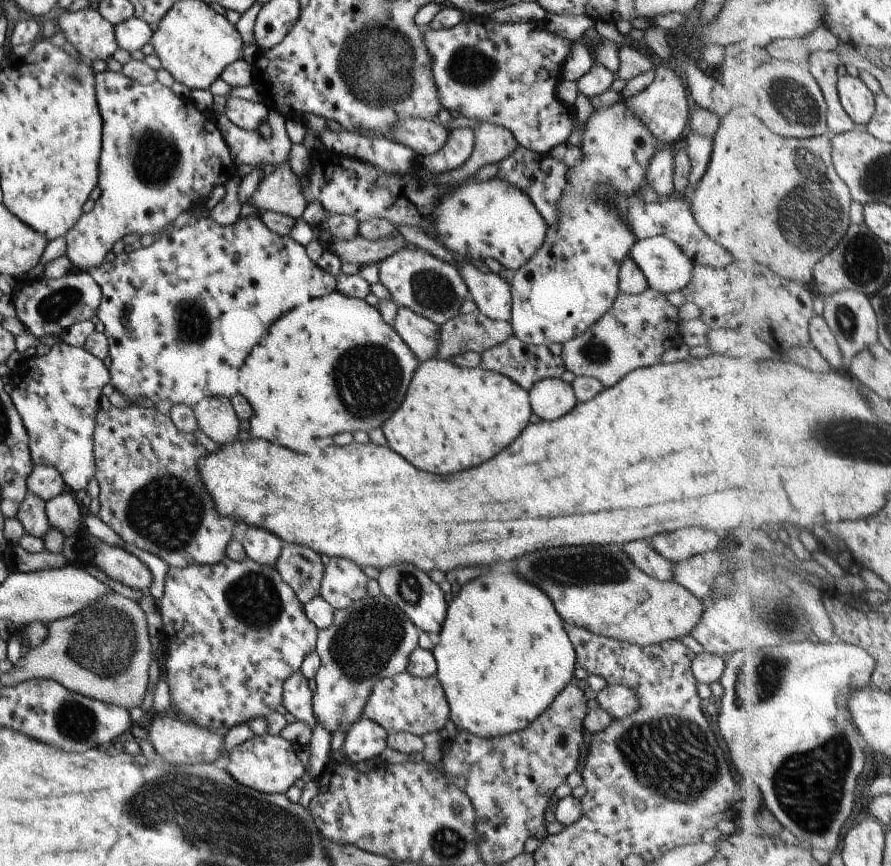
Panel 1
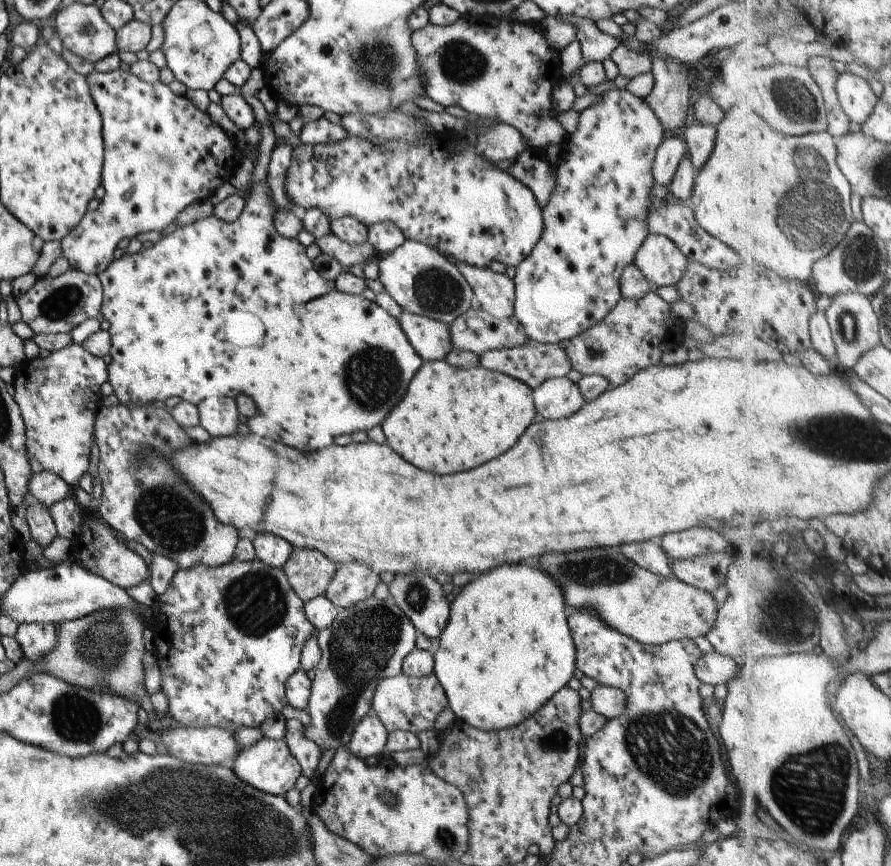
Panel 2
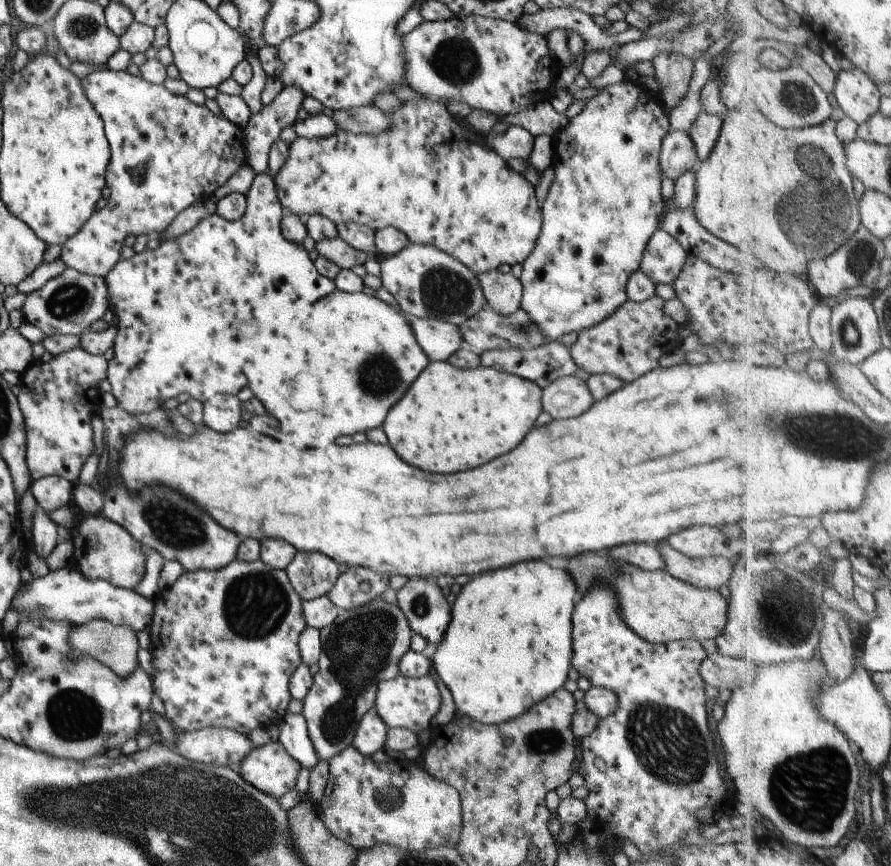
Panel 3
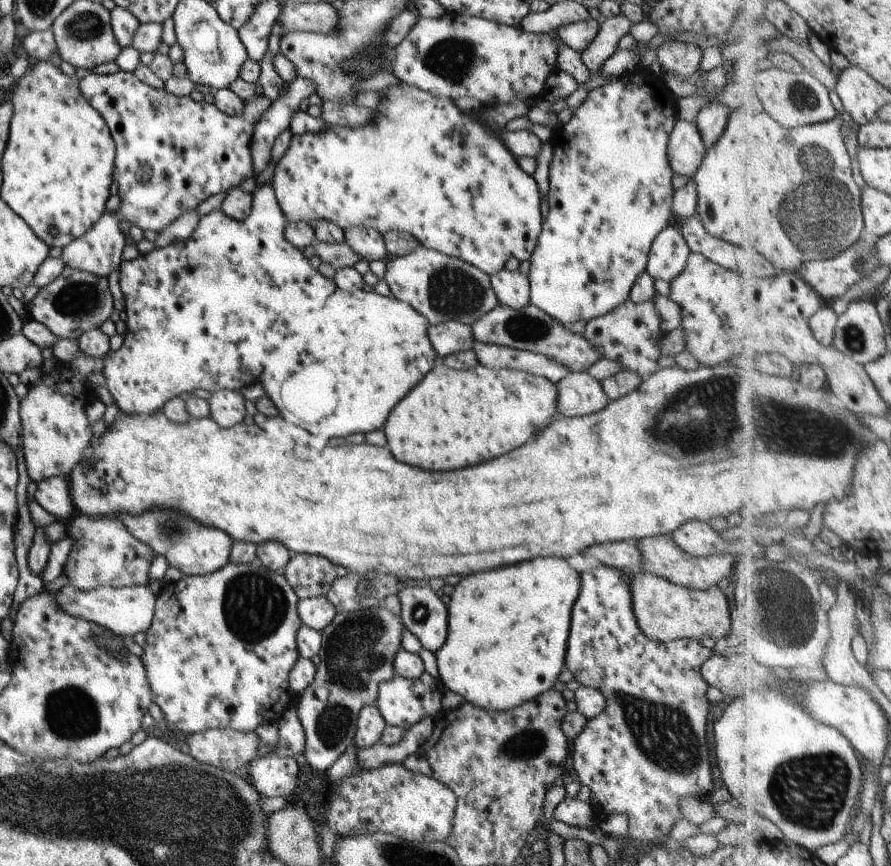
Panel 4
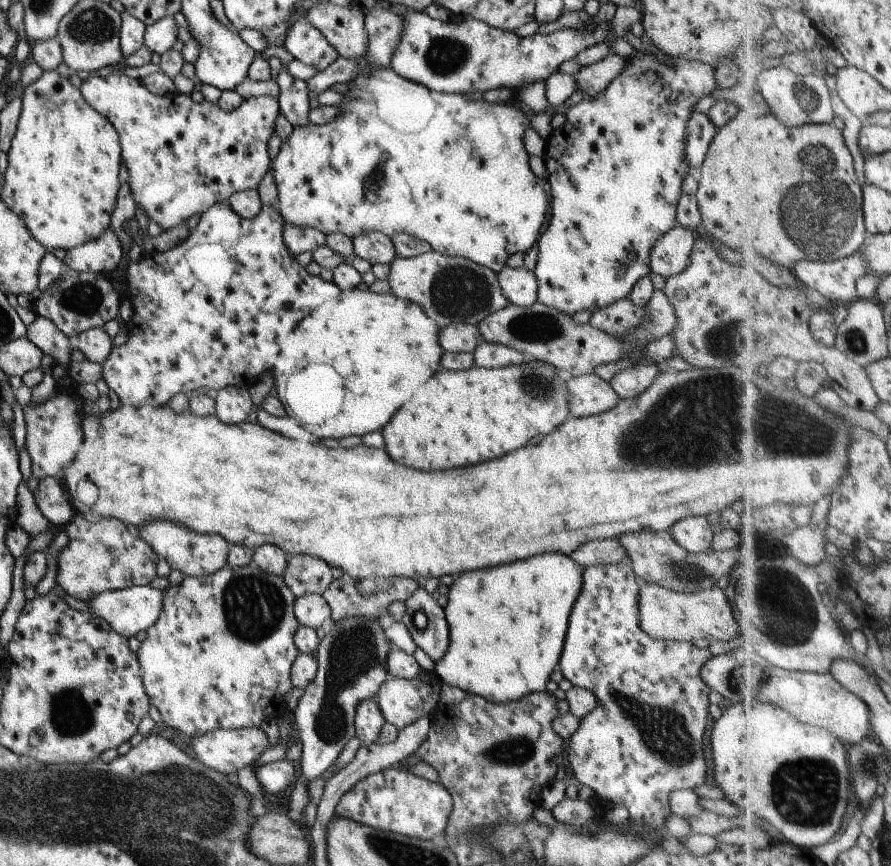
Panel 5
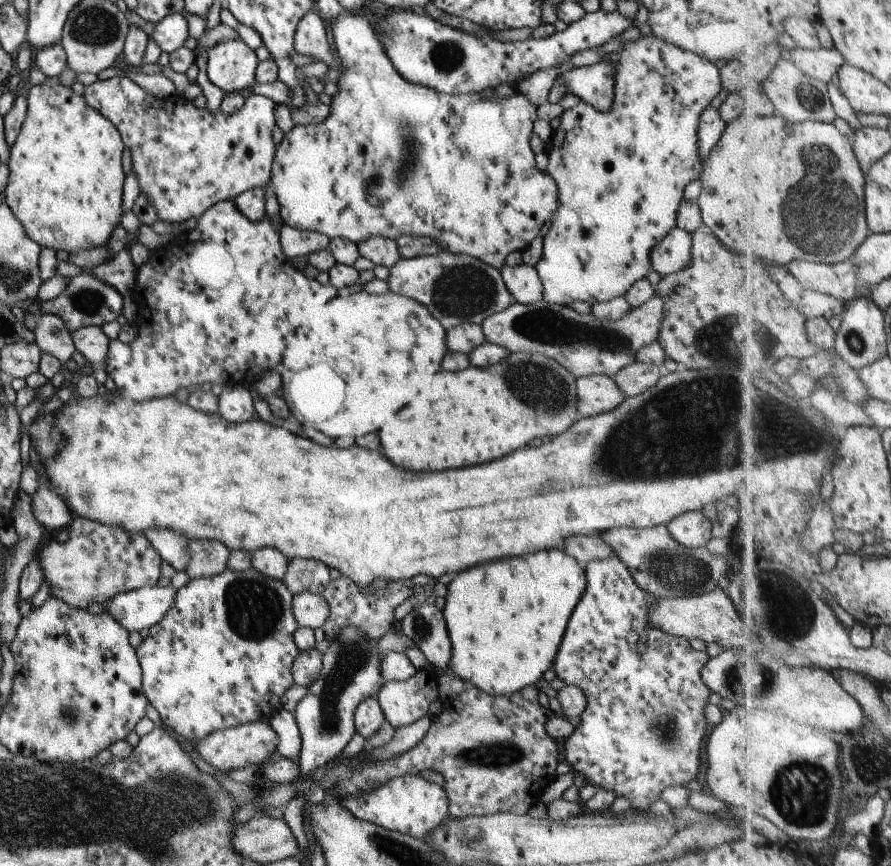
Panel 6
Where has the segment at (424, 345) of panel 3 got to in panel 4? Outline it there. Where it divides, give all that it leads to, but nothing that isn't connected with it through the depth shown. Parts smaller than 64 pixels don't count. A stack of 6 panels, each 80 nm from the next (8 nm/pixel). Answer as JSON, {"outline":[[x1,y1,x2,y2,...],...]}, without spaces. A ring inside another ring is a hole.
{"outline":[[457,321,427,324,427,340,438,359,449,354,469,351,474,344,469,325]]}

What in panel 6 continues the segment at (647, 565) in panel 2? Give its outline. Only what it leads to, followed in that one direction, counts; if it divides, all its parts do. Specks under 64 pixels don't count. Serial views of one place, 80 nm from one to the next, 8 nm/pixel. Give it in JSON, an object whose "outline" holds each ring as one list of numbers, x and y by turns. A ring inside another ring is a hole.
{"outline":[[571,536,563,540,563,552,567,552,569,556,575,558,575,562,581,568,585,567,587,562,591,560,603,560,603,558,611,558,613,552,609,546,605,546,599,538,589,538,589,536]]}

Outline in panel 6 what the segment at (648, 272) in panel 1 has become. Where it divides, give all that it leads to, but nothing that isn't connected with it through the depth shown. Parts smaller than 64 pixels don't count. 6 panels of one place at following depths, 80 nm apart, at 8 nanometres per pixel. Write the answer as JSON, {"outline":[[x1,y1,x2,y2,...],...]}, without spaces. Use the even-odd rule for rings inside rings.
{"outline":[[674,227,650,252,650,269,661,277,683,270,690,262,691,233]]}

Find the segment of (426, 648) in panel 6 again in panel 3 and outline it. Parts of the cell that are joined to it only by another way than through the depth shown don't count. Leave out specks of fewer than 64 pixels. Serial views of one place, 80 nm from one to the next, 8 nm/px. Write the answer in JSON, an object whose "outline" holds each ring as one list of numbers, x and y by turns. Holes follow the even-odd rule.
{"outline":[[409,580,395,590,395,598,397,598,397,607,405,616,412,633,419,634,429,644,437,644,441,641,441,636,449,625,450,609,441,590,433,582,429,584,425,580]]}

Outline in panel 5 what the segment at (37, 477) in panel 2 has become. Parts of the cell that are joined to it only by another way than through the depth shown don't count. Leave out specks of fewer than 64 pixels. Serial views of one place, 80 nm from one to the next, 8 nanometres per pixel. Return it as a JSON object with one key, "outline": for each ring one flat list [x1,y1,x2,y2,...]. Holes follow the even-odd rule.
{"outline":[[41,478,32,496,37,510,50,525,65,526,75,516,59,478]]}

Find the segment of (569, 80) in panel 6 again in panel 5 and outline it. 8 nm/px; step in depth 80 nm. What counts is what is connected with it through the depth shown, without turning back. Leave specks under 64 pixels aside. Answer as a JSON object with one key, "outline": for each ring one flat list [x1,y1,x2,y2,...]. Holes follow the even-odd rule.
{"outline":[[610,53,593,65,581,67,579,72,574,75,577,89,583,90,589,98,601,94,607,88,607,84,623,71,625,64,626,59]]}

